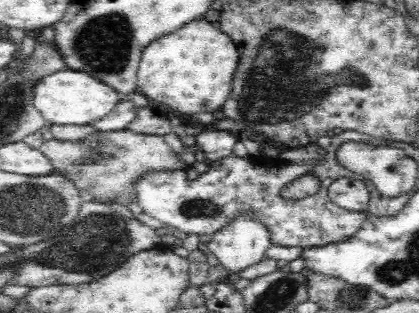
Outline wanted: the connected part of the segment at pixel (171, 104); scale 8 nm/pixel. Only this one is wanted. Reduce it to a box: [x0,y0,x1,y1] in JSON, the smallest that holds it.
[136,18,237,114]

